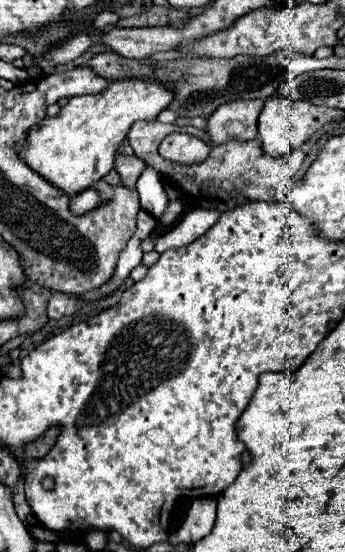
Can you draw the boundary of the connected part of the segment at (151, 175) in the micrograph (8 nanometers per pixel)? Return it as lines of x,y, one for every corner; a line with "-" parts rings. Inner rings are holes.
150,165
144,167
142,175
138,177
136,191
140,193
142,209
152,213
156,219
162,217
162,213
168,207
168,197
164,193
164,187
162,187
162,181
160,181
160,175
156,173
156,169
152,169

